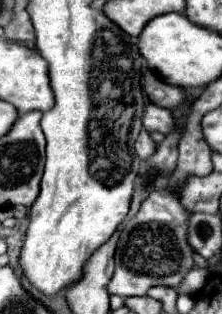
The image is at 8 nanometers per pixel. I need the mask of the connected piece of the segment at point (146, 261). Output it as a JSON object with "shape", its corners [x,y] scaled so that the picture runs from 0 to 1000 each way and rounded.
{"shape":[[[698,611],[635,643],[626,675],[563,707],[518,796],[518,873],[491,936],[653,943],[680,911],[806,917],[824,879],[869,854],[869,796],[842,771],[851,682],[770,611]]]}

